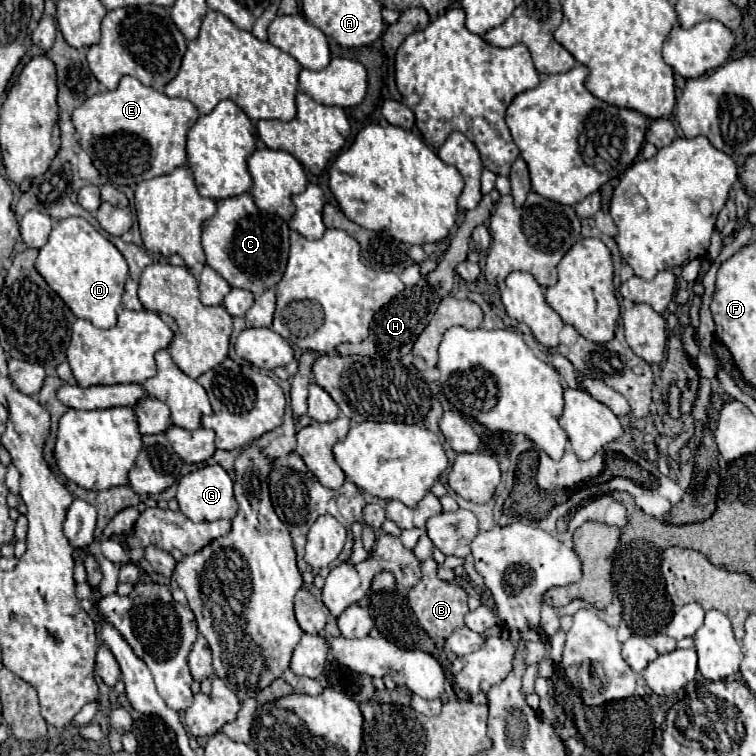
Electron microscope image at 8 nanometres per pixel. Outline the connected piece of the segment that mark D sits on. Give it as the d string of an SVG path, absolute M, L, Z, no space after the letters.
M69 217L59 221L57 227L53 227L47 245L39 249L35 269L67 303L67 307L71 307L75 317L87 319L101 329L111 329L117 323L117 309L121 305L129 267L119 249L109 239L105 239L87 219Z

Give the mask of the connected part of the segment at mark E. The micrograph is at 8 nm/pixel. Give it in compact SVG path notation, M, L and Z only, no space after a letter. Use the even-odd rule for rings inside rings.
M123 77L115 91L89 97L73 111L73 125L81 135L81 149L89 153L97 171L113 185L137 185L155 175L167 175L187 163L183 139L187 127L199 119L199 111L187 99L171 99L153 87L141 85L135 77Z

